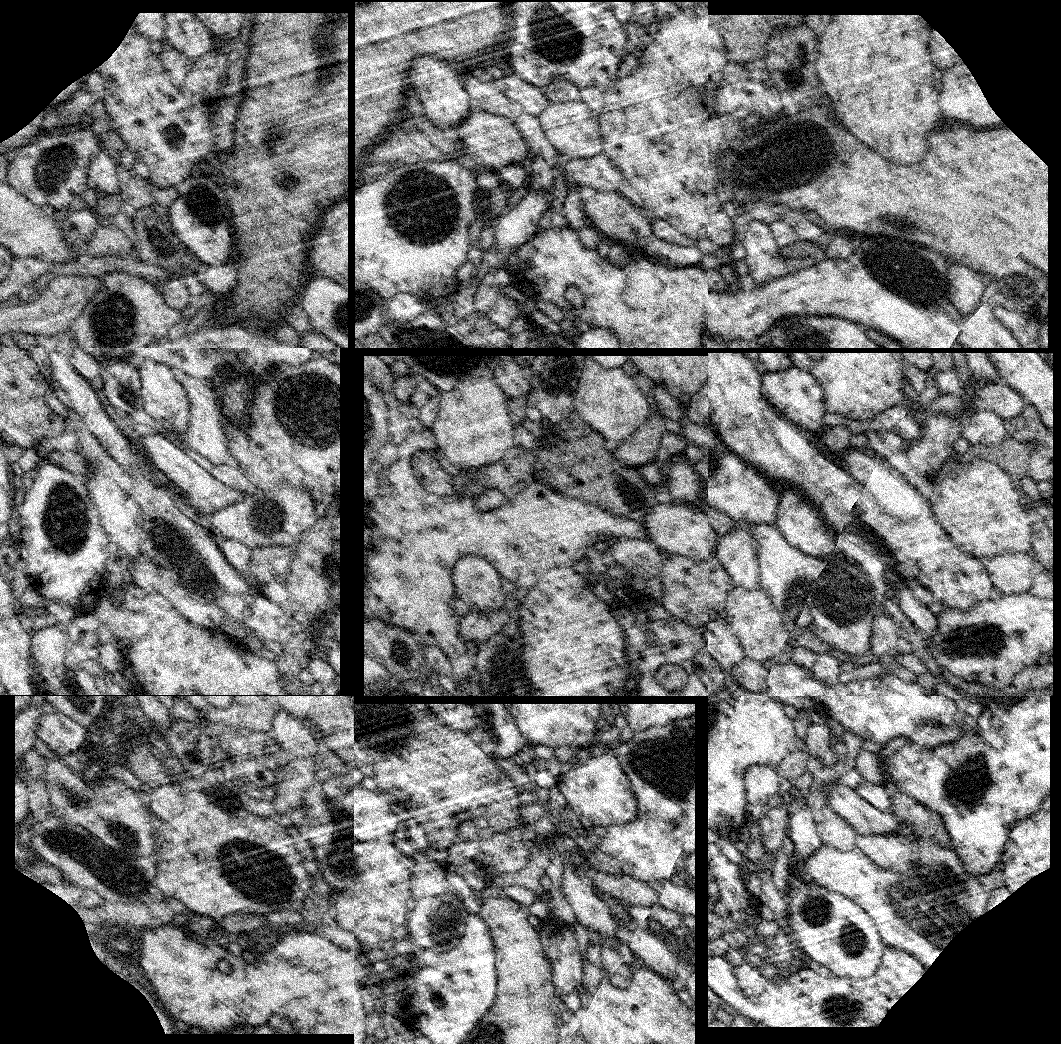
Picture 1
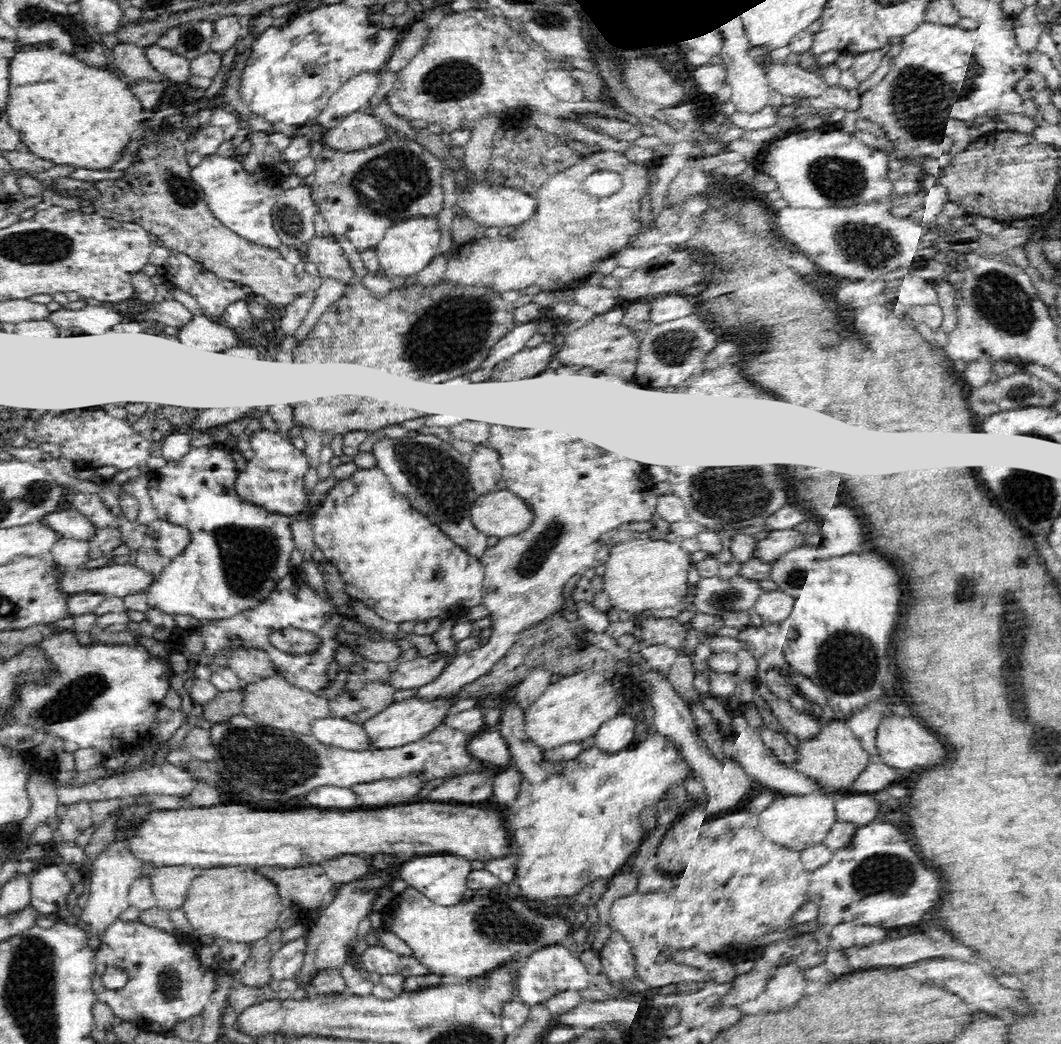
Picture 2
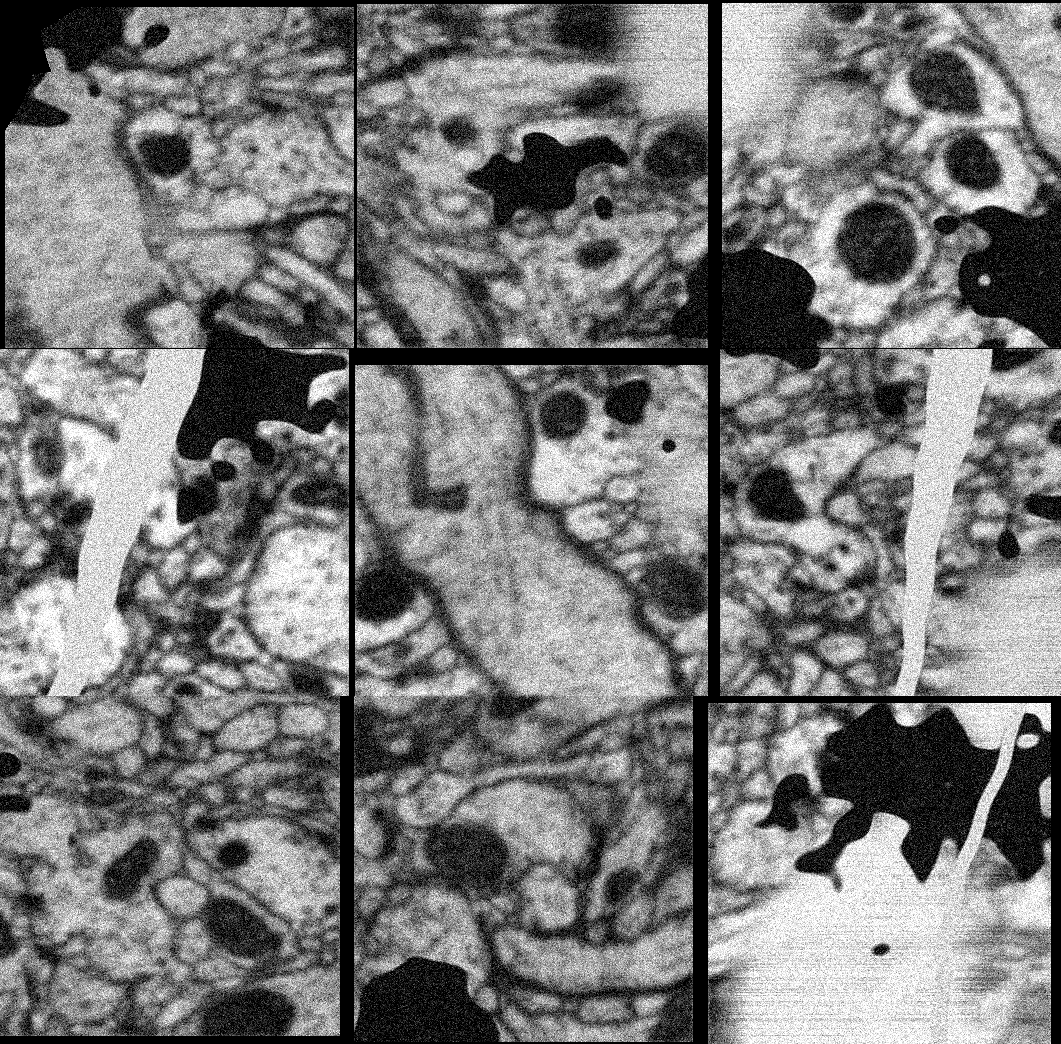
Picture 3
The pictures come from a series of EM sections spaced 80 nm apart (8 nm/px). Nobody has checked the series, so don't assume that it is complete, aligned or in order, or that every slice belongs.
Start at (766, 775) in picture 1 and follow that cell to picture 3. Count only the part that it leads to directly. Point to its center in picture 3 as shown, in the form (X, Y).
(846, 507)

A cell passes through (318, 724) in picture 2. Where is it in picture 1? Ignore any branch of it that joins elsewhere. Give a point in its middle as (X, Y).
(736, 551)

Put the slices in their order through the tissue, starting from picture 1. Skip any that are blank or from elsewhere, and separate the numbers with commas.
1, 2, 3

